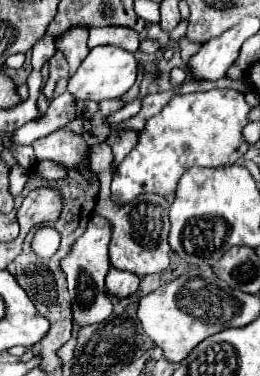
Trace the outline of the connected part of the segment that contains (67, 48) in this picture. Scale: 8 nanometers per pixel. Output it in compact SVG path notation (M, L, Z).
M76 26L64 32L62 36L56 38L56 48L64 52L68 64L70 64L70 74L76 72L80 62L88 56L90 48L86 46L88 42L88 26Z

